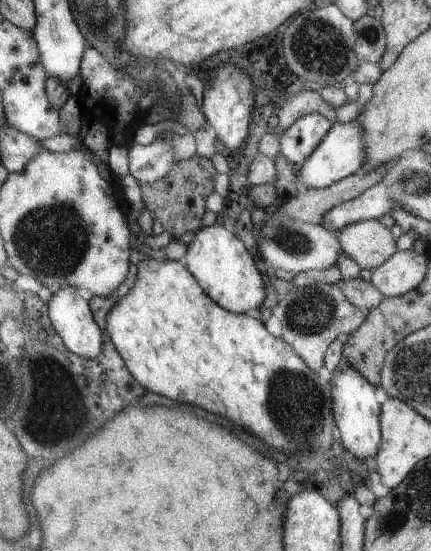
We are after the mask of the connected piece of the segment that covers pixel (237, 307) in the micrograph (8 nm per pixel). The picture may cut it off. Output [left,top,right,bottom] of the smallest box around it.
[182,223,265,314]

